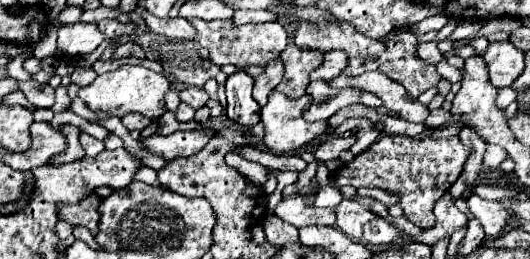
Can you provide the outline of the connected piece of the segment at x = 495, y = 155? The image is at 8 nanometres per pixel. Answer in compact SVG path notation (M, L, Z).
M487 144L483 157L483 167L487 167L487 169L497 169L505 159L507 159L507 152L501 150L499 145Z

